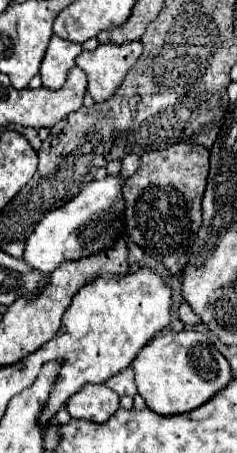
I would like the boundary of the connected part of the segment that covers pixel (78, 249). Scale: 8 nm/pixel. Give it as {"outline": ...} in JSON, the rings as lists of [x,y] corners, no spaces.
{"outline":[[[121,174],[105,176],[103,180],[93,180],[71,202],[49,212],[27,238],[23,260],[35,270],[51,274],[67,260],[95,256],[113,248],[113,244],[127,236],[123,184],[125,178],[121,178]]]}

